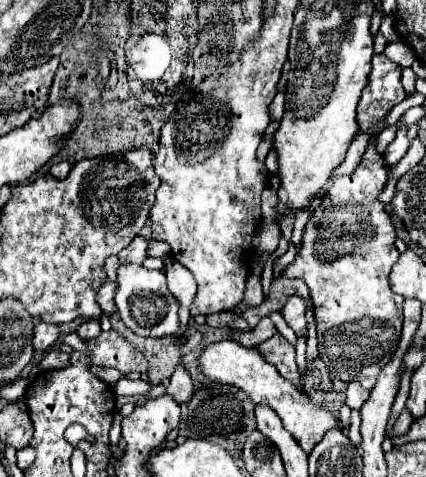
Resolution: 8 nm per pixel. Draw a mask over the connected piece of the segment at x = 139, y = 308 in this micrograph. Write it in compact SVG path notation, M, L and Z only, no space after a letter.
M122 264L118 268L116 306L122 322L138 336L170 336L180 330L178 300L166 286L166 274L162 270L148 270L142 264Z

